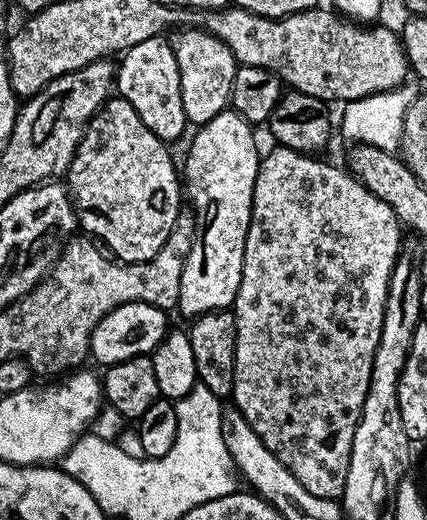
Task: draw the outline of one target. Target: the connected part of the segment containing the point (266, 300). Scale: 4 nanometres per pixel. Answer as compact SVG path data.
M276 145L262 155L257 184L253 188L253 208L251 223L245 240L245 260L239 291L235 297L233 313L237 324L237 348L235 349L235 393L234 409L243 414L243 418L261 436L261 444L301 480L301 485L318 498L338 499L345 488L345 476L349 468L349 456L353 448L353 432L357 432L357 424L361 416L361 408L365 404L365 396L369 392L369 380L373 372L373 356L377 352L377 344L381 340L383 317L387 307L387 289L391 279L391 269L401 249L401 223L393 208L379 200L369 188L365 188L342 165L330 166L327 162L318 162L318 157L307 152L291 150L287 146Z

